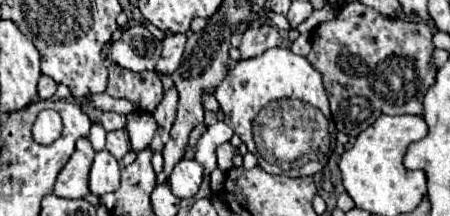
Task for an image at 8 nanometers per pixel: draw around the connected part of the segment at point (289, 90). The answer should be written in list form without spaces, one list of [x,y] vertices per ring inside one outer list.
[[[271,48],[265,54],[249,60],[239,60],[233,64],[229,76],[217,86],[215,98],[221,104],[221,110],[225,114],[225,122],[233,128],[233,132],[243,140],[247,145],[248,151],[252,152],[258,158],[258,166],[266,169],[266,161],[260,156],[255,142],[251,124],[261,108],[265,108],[269,102],[279,100],[279,98],[297,98],[313,108],[321,110],[325,118],[331,118],[329,112],[329,100],[321,82],[321,74],[313,70],[313,66],[307,62],[307,58],[293,54],[289,48]]]

